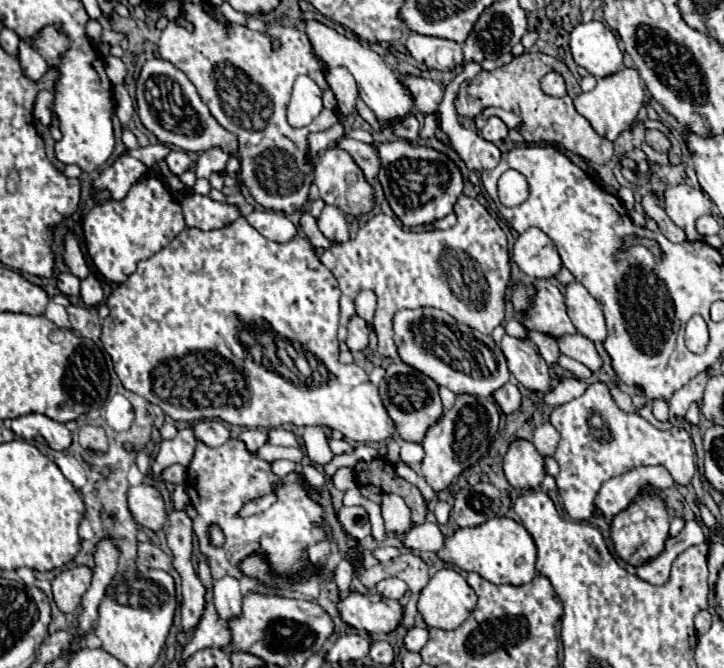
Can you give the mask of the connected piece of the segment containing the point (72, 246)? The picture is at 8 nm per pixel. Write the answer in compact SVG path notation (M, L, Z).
M71 233L65 237L65 263L75 277L85 279L89 275L89 265L87 265L85 257L83 257L83 253Z

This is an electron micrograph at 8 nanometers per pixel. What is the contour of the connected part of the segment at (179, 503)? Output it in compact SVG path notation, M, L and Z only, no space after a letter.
M183 483L176 485L171 498L173 500L175 509L183 509L184 506L189 502L189 496L186 491L186 484Z

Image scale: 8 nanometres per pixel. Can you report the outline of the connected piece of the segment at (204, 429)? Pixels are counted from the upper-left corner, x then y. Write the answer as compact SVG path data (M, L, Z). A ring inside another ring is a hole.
M203 419L203 421L197 421L193 425L193 431L195 431L195 437L205 443L207 447L219 447L223 445L227 439L229 439L229 433L227 433L227 427L223 427L219 421L215 419Z

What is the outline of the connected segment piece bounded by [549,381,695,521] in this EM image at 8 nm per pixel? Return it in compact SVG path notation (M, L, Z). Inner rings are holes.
M601 381L591 383L581 397L555 407L549 419L561 433L561 443L553 455L559 463L559 475L555 477L557 489L565 511L577 521L593 517L597 489L607 479L631 471L637 461L695 461L695 447L685 429L671 427L663 431L637 413L625 415L617 409L609 395L609 387Z

